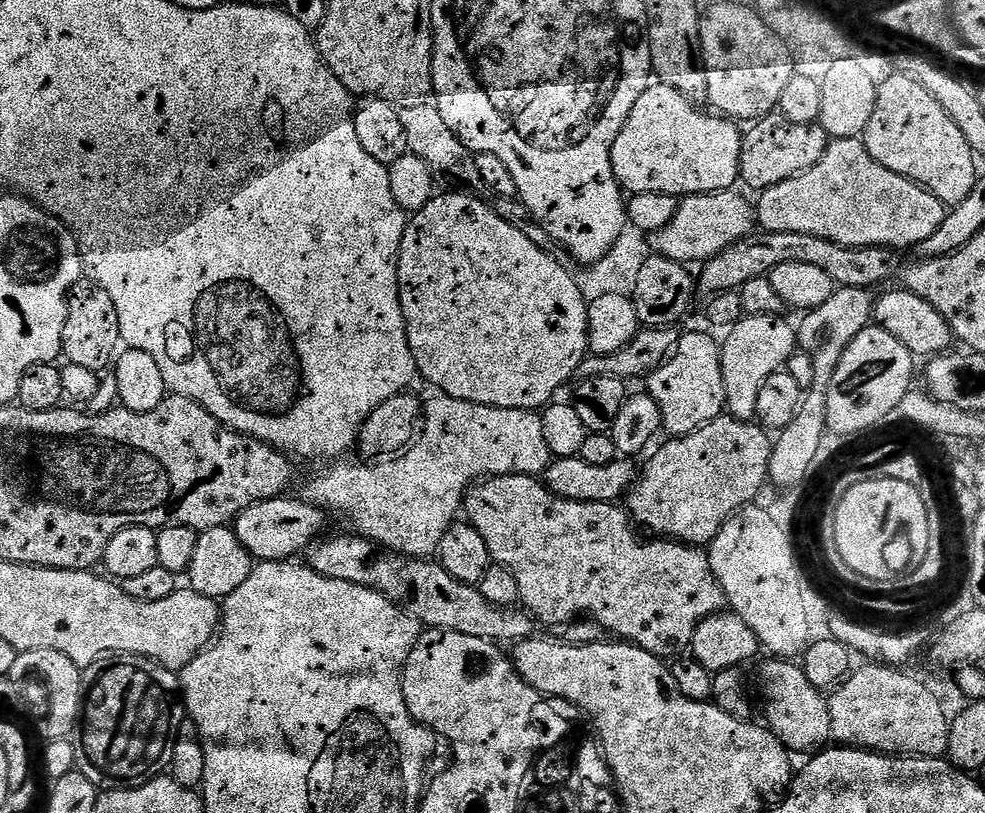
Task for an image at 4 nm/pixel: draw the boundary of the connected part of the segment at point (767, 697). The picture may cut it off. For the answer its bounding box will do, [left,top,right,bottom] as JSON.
[760,658,832,754]

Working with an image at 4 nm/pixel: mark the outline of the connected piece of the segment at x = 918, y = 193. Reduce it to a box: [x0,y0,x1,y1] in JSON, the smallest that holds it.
[754,138,946,250]

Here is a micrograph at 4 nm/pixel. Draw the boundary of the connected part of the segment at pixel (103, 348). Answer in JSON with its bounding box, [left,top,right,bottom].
[62,280,121,374]

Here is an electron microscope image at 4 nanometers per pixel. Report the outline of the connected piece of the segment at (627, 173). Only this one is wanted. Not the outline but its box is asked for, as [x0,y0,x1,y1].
[612,82,741,198]

